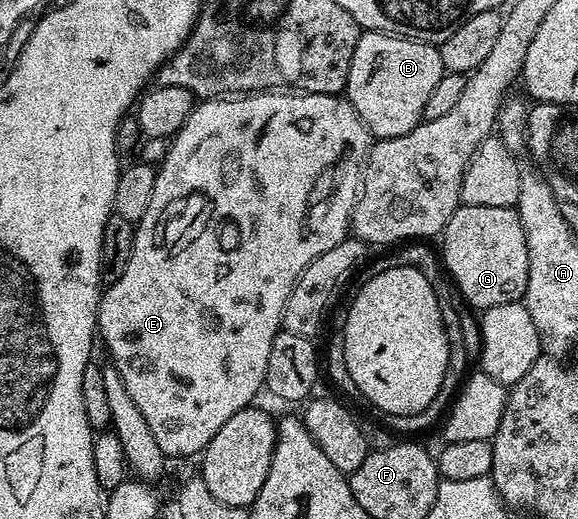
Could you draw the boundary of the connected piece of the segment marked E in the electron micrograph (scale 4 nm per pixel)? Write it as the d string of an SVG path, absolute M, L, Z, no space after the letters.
M264 91L246 95L228 95L218 99L203 99L194 106L186 123L170 138L170 145L162 164L158 166L153 195L145 215L135 225L133 251L129 255L129 267L117 283L107 285L99 303L98 336L111 348L110 364L114 365L125 383L133 403L137 403L145 423L153 430L161 451L168 458L191 457L202 454L207 444L237 415L248 408L251 401L264 388L269 367L269 351L273 351L273 339L281 331L283 308L299 281L299 275L325 251L333 251L348 240L351 213L361 193L361 170L365 165L368 149L373 138L365 123L357 115L346 96L333 93L305 93L302 91Z

